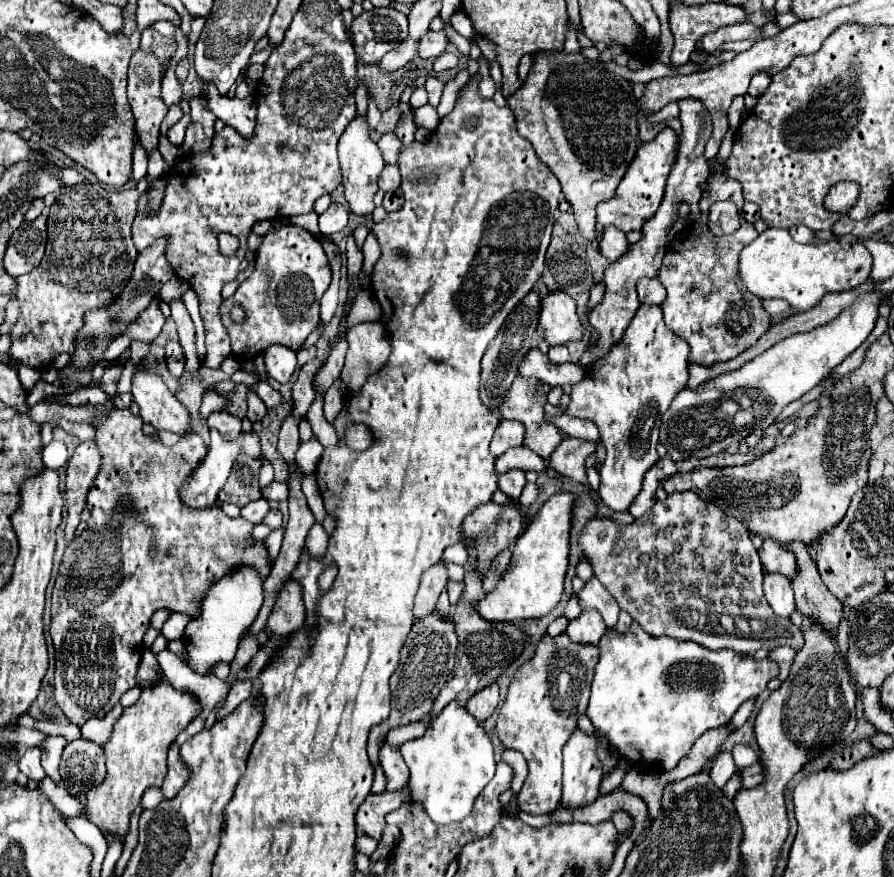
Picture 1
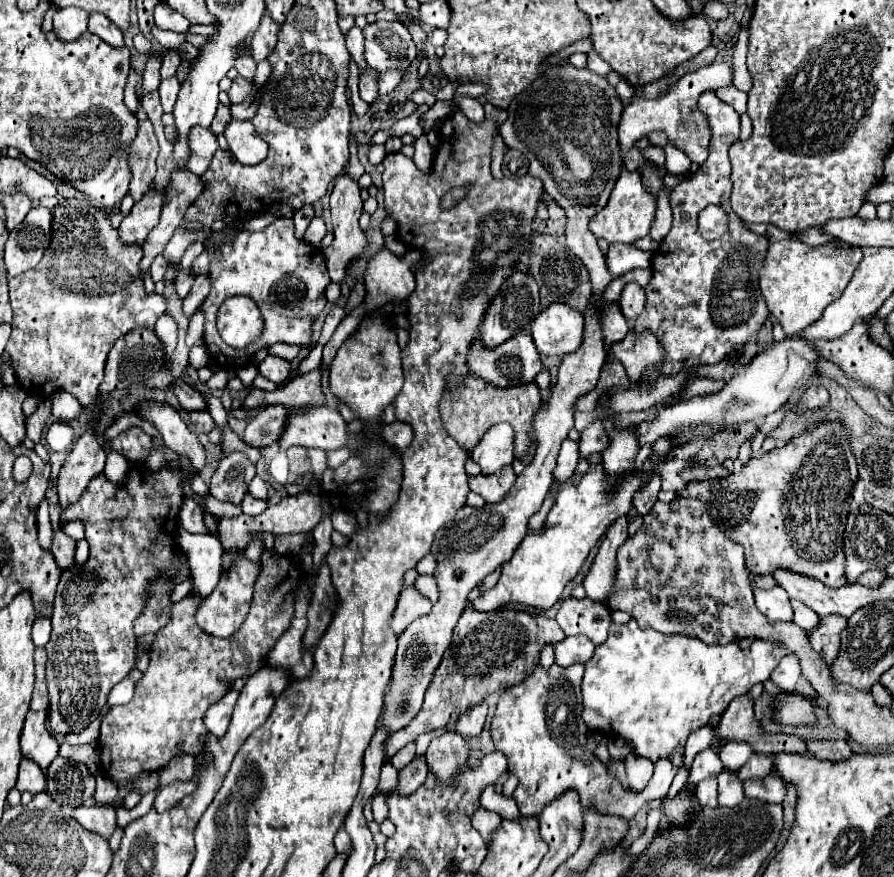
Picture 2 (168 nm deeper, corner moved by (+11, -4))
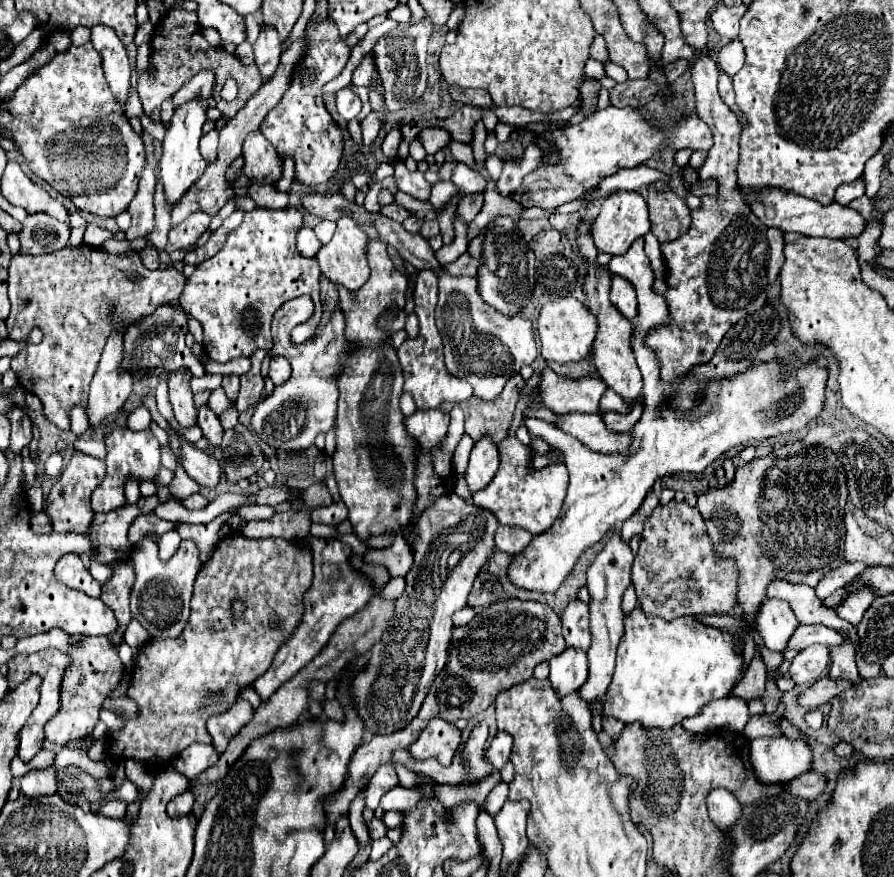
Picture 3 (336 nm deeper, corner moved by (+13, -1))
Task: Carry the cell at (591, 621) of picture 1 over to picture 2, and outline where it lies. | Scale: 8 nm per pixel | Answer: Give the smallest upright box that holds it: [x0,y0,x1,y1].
[555,635,595,667]

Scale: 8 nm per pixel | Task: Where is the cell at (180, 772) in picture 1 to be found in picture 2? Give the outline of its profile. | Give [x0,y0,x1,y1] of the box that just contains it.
[155,781,197,813]

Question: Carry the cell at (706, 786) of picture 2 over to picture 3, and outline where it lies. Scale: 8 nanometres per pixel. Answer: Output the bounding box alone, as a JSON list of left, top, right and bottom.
[705,788,741,830]

